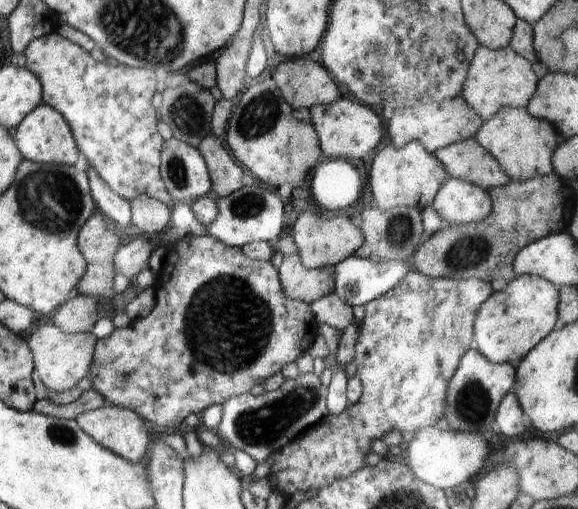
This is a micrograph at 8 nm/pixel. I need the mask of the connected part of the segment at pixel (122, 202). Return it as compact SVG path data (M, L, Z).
M88 167L87 176L91 196L95 201L96 210L105 217L110 217L123 232L126 225L131 223L131 207L129 201L112 191L96 173L96 169Z

